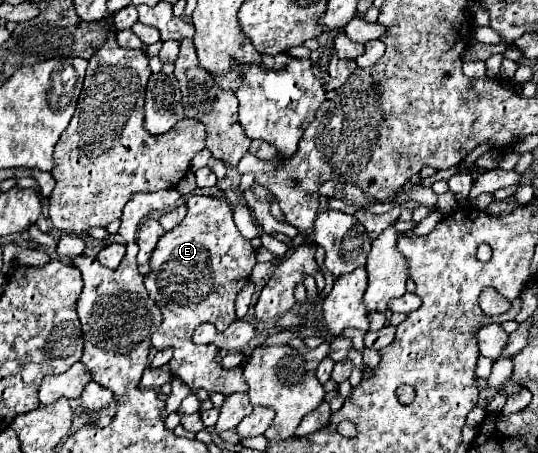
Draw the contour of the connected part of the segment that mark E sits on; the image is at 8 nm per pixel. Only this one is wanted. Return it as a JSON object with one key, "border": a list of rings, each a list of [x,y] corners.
{"border":[[[189,196],[183,222],[171,232],[165,232],[149,260],[151,270],[145,276],[145,286],[163,314],[161,326],[151,336],[151,344],[157,350],[167,346],[175,348],[169,362],[171,374],[181,378],[191,390],[205,388],[207,392],[221,392],[225,396],[247,390],[241,368],[223,370],[217,362],[217,346],[195,344],[191,336],[203,322],[211,322],[219,332],[223,332],[237,320],[233,306],[235,296],[249,282],[251,270],[257,262],[251,258],[251,250],[251,242],[237,230],[233,212],[223,198]]]}

